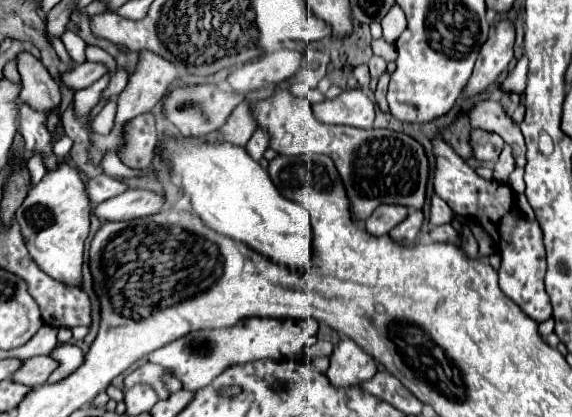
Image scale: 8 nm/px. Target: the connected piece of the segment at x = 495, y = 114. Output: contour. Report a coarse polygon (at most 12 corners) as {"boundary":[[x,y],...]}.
{"boundary":[[486,99],[470,111],[470,125],[502,135],[516,167],[526,165],[520,127],[498,101]]}

